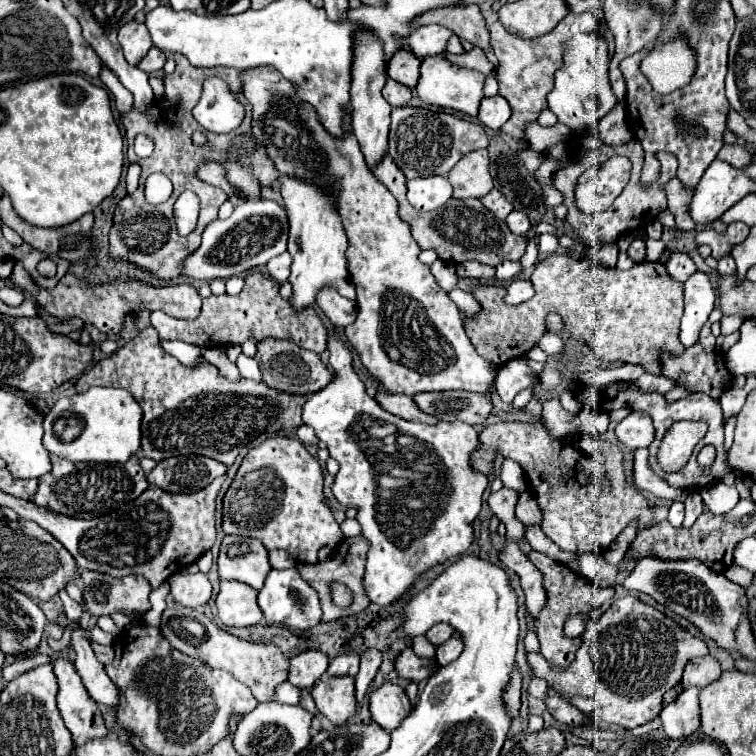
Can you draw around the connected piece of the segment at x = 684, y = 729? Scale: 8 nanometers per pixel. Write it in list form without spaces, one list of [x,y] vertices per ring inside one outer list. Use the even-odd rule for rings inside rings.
[[[689,686],[683,690],[675,702],[661,710],[663,728],[669,738],[687,738],[701,726],[699,722],[699,686]]]

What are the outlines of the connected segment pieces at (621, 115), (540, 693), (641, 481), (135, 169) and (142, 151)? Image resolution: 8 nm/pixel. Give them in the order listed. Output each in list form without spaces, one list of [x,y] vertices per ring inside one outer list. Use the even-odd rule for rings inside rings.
[[[620,101],[600,120],[597,132],[604,144],[612,146],[625,144],[634,137],[631,124],[627,120],[625,101]]]
[[[529,670],[529,676],[531,676],[531,682],[529,682],[527,692],[529,692],[531,696],[543,700],[543,698],[545,698],[545,692],[547,692],[547,682],[545,682],[543,678],[537,678],[537,676],[533,674],[533,670]]]
[[[641,448],[635,452],[635,486],[639,490],[651,492],[657,498],[669,498],[669,500],[683,500],[683,490],[669,486],[663,478],[659,478],[651,468],[649,468],[649,450]]]
[[[129,164],[127,170],[127,192],[135,192],[139,186],[139,176],[141,176],[141,166],[139,164]]]
[[[139,134],[139,136],[135,138],[135,154],[137,154],[139,158],[149,158],[149,156],[153,154],[153,150],[155,150],[155,142],[153,142],[149,136]]]

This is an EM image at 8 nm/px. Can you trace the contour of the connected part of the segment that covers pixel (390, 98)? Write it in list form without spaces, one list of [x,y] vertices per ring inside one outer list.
[[[387,78],[387,84],[383,86],[383,96],[385,96],[385,100],[387,100],[393,108],[405,106],[405,104],[409,104],[409,100],[413,98],[411,88],[407,88],[407,86],[391,80],[391,78]]]

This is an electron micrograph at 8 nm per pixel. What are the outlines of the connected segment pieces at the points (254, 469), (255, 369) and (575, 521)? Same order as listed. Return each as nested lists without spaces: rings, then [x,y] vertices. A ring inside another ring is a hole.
[[[287,436],[269,438],[243,458],[237,476],[223,498],[223,532],[257,538],[265,544],[267,550],[285,550],[299,564],[315,564],[317,552],[323,546],[337,546],[337,542],[343,538],[339,524],[335,522],[331,510],[323,506],[321,498],[323,498],[321,466],[307,452],[307,448],[299,440]]]
[[[241,354],[241,356],[237,358],[237,368],[239,368],[239,372],[241,372],[243,378],[251,378],[251,380],[259,380],[259,382],[263,380],[261,370],[259,370],[259,364],[257,364],[255,360],[247,358],[245,354]]]
[[[501,422],[485,426],[479,434],[479,448],[473,452],[471,468],[489,476],[493,472],[491,462],[501,454],[515,460],[535,494],[535,500],[543,508],[545,516],[541,530],[567,552],[593,552],[601,554],[633,520],[639,520],[639,530],[649,528],[653,510],[647,498],[633,486],[623,470],[623,454],[619,446],[593,436],[599,456],[581,452],[575,446],[575,438],[555,438],[541,422]],[[603,480],[609,480],[609,492],[603,490]]]

